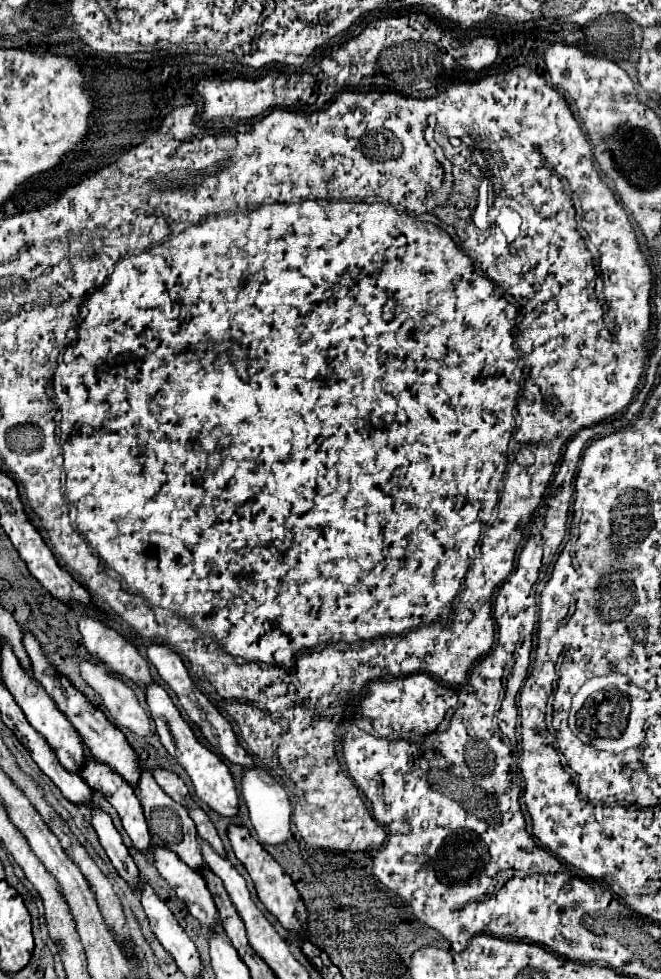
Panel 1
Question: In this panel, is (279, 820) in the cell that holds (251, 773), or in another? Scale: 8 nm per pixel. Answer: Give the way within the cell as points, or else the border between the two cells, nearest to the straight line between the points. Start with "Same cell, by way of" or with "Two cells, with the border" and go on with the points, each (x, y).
Same cell, by way of (265, 797)

